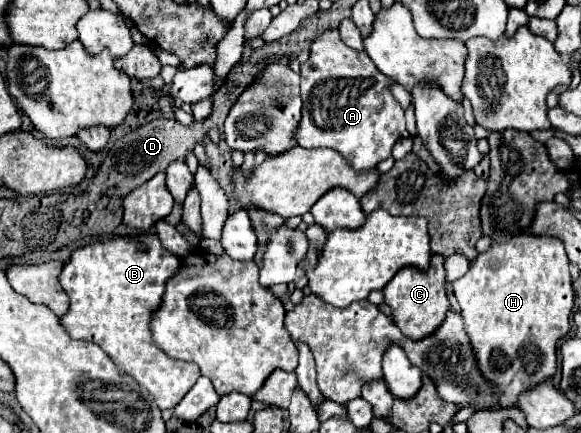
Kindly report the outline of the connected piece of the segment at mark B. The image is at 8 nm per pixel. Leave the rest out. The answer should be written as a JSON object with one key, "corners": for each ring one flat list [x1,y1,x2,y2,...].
{"corners":[[142,232,134,236,112,236,112,238,98,240,98,242,76,248,70,260,64,264,62,274,60,274,60,286,70,298,70,308,60,318,68,334,72,338,82,338,82,340,86,338,90,342,96,342,122,368,122,372,130,374,142,388,146,388,154,396,156,406,162,410,176,408,176,404,186,396,186,392,194,386,194,382,200,376,200,370,196,364,168,358,154,344,150,328,148,328,150,310,162,302,164,284,170,276,174,276,178,266,180,266,178,256,164,250,156,234]]}

